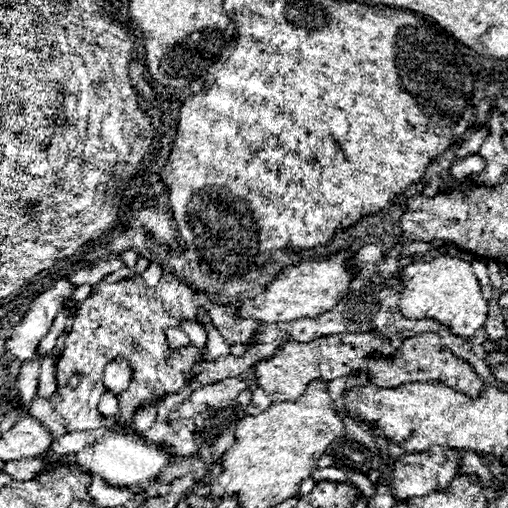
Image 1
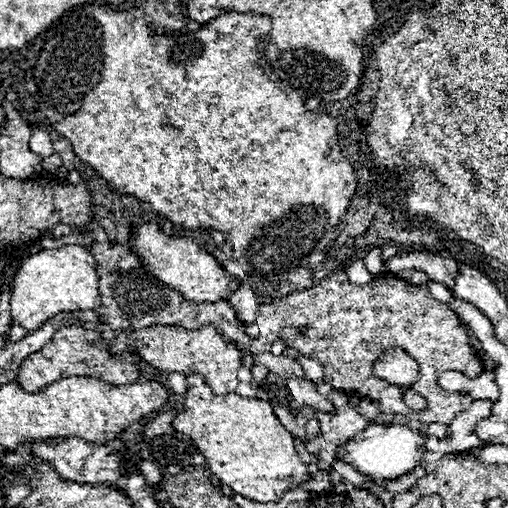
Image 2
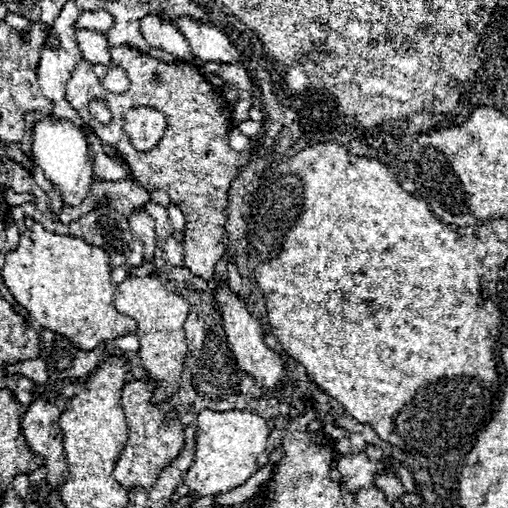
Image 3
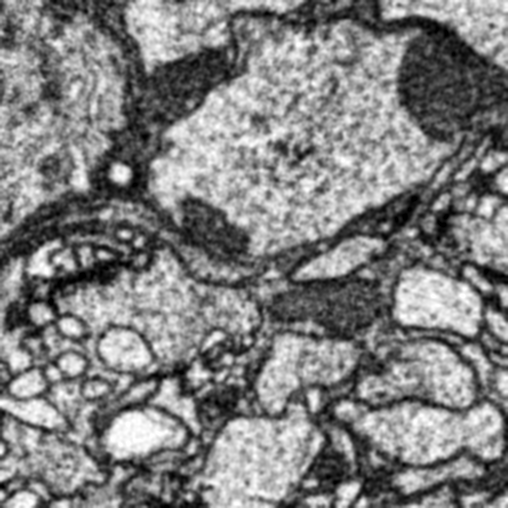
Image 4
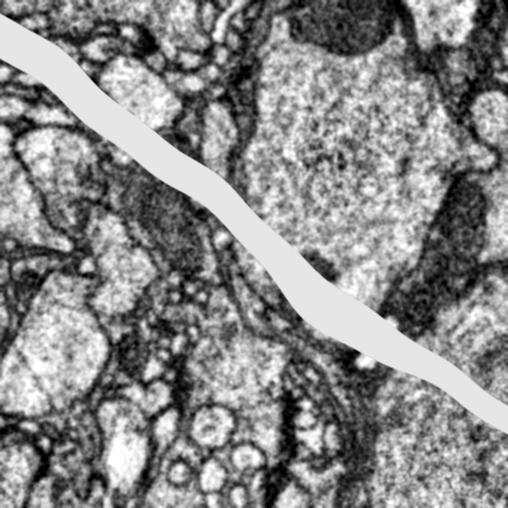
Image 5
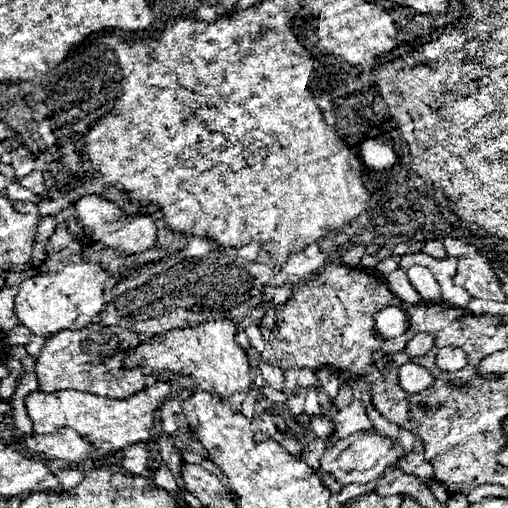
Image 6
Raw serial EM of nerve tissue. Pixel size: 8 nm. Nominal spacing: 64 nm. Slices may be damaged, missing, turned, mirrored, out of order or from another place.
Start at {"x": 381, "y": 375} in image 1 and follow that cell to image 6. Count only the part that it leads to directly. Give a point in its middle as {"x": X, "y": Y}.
{"x": 85, "y": 361}

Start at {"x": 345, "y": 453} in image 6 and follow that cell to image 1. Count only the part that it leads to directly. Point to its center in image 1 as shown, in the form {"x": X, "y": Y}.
{"x": 122, "y": 461}

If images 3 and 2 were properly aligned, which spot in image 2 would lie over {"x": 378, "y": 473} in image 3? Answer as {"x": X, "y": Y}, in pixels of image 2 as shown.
{"x": 20, "y": 138}

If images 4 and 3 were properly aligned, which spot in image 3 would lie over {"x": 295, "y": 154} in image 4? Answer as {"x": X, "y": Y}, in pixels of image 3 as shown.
{"x": 358, "y": 293}

